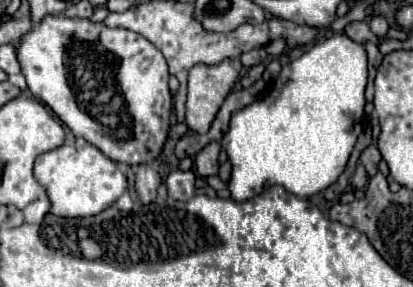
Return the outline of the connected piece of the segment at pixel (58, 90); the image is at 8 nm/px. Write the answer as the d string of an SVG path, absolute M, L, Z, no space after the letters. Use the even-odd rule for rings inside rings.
M47 16L35 30L31 30L21 38L17 58L23 76L27 78L31 94L43 100L69 126L69 130L77 138L83 138L93 146L99 146L99 150L103 150L103 154L107 154L107 158L111 158L113 162L125 162L129 166L153 162L159 158L169 134L169 118L171 118L171 94L167 86L169 72L163 54L147 38L131 30L113 30L103 24L95 24L91 20ZM87 70L99 70L99 76L95 78L93 74L85 74ZM99 90L101 102L93 102L99 96Z

